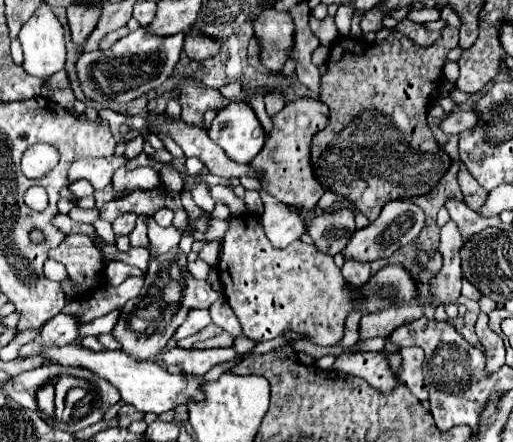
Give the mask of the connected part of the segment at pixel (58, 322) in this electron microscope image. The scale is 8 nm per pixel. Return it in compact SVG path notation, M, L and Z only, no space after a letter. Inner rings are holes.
M58 314L52 320L48 320L40 334L30 340L28 344L24 344L18 352L18 358L30 358L36 356L40 352L44 352L44 348L50 346L60 346L60 344L72 344L78 336L78 320L74 316L66 316L66 314Z

